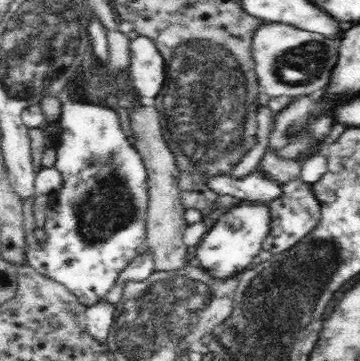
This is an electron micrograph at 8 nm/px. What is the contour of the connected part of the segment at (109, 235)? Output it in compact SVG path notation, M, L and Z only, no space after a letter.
M72 76L67 84L55 94L61 103L58 126L61 133L53 145L56 150L54 167L61 173L62 187L55 191L55 204L45 211L44 242L37 241L26 250L26 265L43 276L56 280L67 288L80 306L91 306L103 300L116 283L121 270L148 248L146 220L149 200L147 169L139 151L121 129L119 114L109 106L81 99L79 80Z

